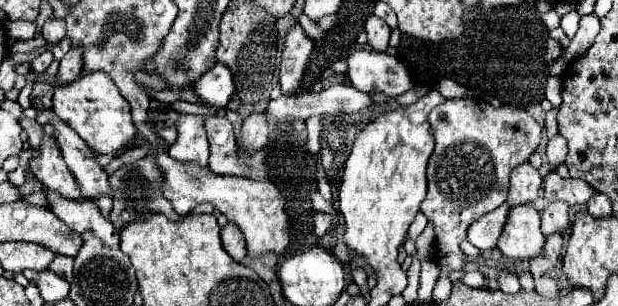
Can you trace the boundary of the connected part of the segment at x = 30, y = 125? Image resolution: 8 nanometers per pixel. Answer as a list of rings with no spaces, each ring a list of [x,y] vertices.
[[[21,118],[21,126],[29,134],[31,148],[35,150],[31,158],[31,172],[35,178],[49,190],[63,194],[63,198],[69,200],[85,200],[81,194],[71,170],[65,166],[65,160],[61,158],[61,150],[57,148],[53,136],[45,136],[43,126],[35,120]]]

